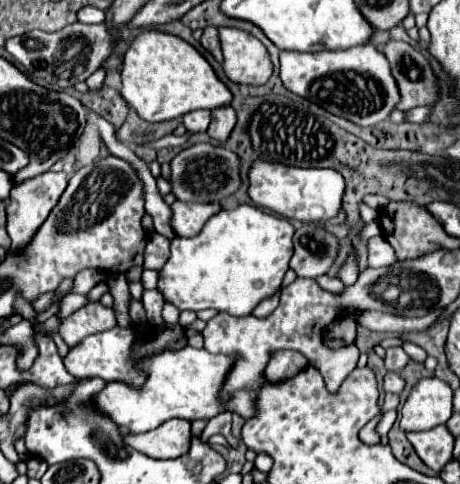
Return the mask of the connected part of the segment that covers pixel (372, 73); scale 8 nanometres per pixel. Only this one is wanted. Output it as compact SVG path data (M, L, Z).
M374 44L334 52L280 52L280 78L294 94L316 102L328 112L358 126L374 126L384 122L390 118L392 110L396 110L400 100L390 64Z

